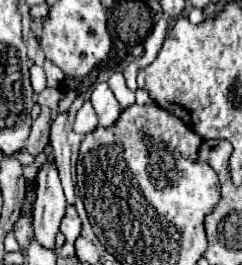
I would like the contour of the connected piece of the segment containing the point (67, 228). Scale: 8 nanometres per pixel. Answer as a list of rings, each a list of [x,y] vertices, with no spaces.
[[[67,204],[67,214],[65,214],[65,218],[61,220],[61,232],[65,234],[67,242],[71,242],[71,244],[73,244],[73,242],[79,238],[79,234],[81,234],[81,218],[79,218],[75,206],[71,206],[71,204]]]

